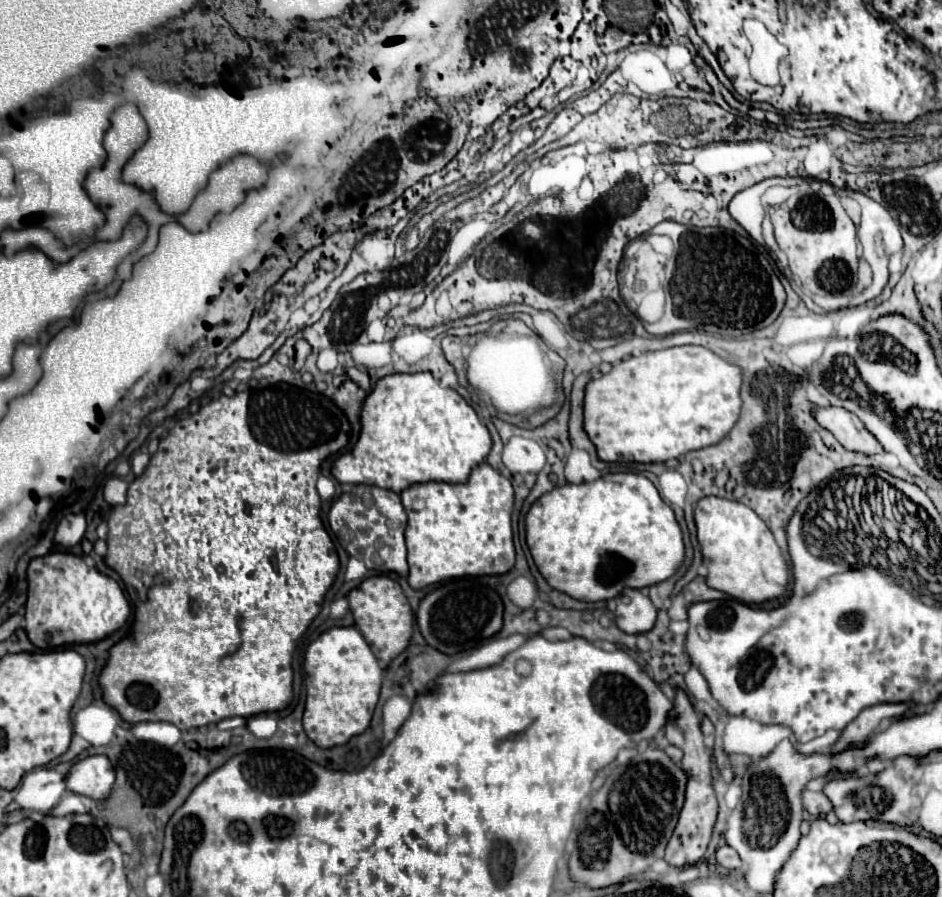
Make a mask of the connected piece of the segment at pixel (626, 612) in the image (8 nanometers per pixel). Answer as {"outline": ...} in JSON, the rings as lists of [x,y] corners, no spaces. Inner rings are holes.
{"outline":[[[625,588],[617,598],[615,620],[617,626],[627,634],[649,632],[657,618],[657,608],[641,590]]]}

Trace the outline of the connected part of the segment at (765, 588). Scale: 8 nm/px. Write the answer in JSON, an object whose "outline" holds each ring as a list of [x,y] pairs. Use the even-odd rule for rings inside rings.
{"outline":[[[705,496],[695,504],[693,518],[709,588],[721,590],[747,604],[761,604],[783,596],[789,584],[787,562],[765,522],[749,506],[737,500]]]}

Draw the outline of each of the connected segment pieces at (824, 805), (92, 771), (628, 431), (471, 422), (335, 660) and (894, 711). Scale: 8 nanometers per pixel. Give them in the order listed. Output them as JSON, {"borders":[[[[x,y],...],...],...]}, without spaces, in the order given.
{"borders":[[[[803,790],[803,808],[817,818],[819,814],[825,816],[831,810],[831,802],[825,798],[823,792],[811,792],[811,790]]],[[[89,756],[75,762],[67,774],[67,790],[89,796],[93,800],[105,800],[115,780],[113,766],[107,756]]],[[[677,346],[625,358],[585,388],[583,428],[603,462],[665,462],[685,452],[717,444],[737,422],[741,370],[703,346]]],[[[431,372],[417,374],[389,374],[377,380],[373,390],[365,396],[361,412],[359,440],[351,452],[341,454],[331,464],[331,474],[343,484],[369,484],[401,492],[417,482],[465,482],[469,472],[479,466],[489,450],[491,436],[475,410],[451,388],[441,388]]],[[[335,626],[325,630],[317,640],[313,640],[303,658],[303,668],[307,674],[307,702],[303,712],[303,728],[305,734],[319,746],[319,748],[333,748],[339,744],[349,742],[351,736],[363,734],[371,722],[373,710],[379,700],[379,688],[382,684],[383,670],[379,667],[377,658],[373,656],[369,644],[361,636],[355,626]]],[[[875,704],[871,708],[865,708],[841,734],[841,738],[835,742],[833,752],[851,748],[851,746],[863,746],[865,740],[875,732],[875,728],[889,718],[901,718],[909,708],[915,704]]]]}

